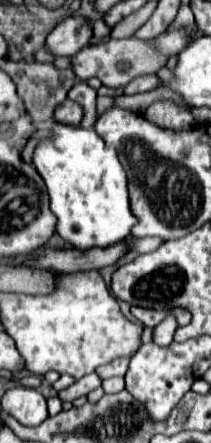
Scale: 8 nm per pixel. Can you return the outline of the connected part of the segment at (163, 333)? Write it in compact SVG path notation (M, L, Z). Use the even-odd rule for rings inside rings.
M168 316L166 320L162 320L156 328L154 328L154 336L152 340L158 344L158 346L168 346L172 342L172 336L174 336L174 330L178 328L176 320L172 316Z

